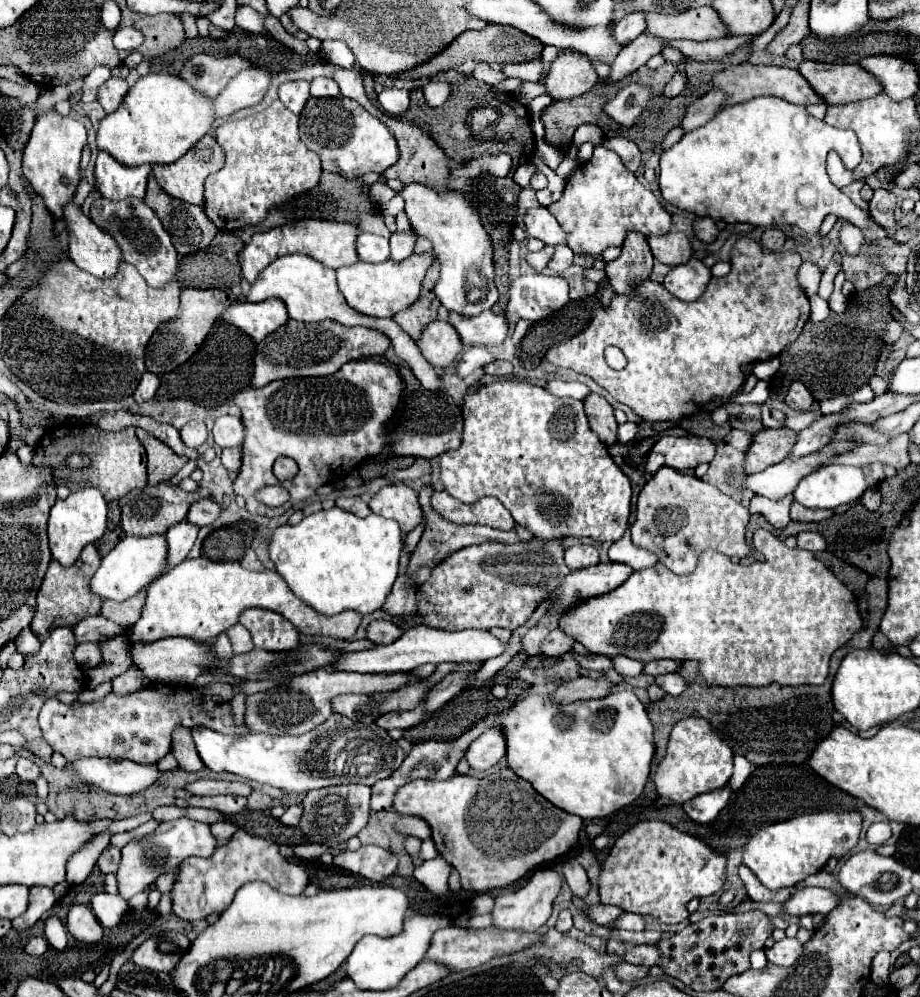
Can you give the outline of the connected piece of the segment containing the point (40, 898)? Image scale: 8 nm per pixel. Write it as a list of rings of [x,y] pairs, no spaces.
[[[44,886],[30,888],[30,906],[22,916],[12,920],[12,928],[14,930],[32,928],[38,920],[42,920],[52,910],[54,904],[56,904],[56,898],[54,898],[50,888],[44,888]]]

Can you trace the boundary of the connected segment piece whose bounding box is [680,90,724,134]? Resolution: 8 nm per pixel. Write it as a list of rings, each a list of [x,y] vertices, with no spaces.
[[[708,92],[702,98],[698,98],[696,102],[692,102],[680,122],[680,128],[686,132],[692,132],[694,128],[706,124],[708,120],[714,118],[714,114],[720,110],[720,104],[724,100],[724,92]]]

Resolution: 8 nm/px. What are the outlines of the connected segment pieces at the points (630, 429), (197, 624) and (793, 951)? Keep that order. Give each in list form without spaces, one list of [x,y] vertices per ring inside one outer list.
[[[626,422],[626,424],[618,426],[618,442],[620,442],[620,444],[632,442],[634,436],[636,436],[636,432],[638,432],[638,426],[636,426],[634,422]]]
[[[204,556],[194,560],[186,558],[174,566],[172,572],[158,576],[146,592],[148,596],[142,618],[130,636],[134,642],[154,642],[170,636],[188,636],[206,642],[238,624],[238,618],[246,608],[264,608],[278,612],[294,624],[298,634],[330,636],[338,640],[350,640],[362,620],[362,616],[352,610],[340,612],[336,616],[322,616],[314,612],[292,594],[276,570],[252,572],[242,568],[238,562],[214,562]]]
[[[784,938],[780,942],[774,942],[774,946],[766,950],[768,962],[776,966],[792,966],[800,954],[802,944],[796,938]]]

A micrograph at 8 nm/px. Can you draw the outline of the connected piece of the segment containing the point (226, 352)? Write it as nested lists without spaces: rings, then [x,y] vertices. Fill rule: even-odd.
[[[216,322],[204,342],[206,344],[200,346],[200,350],[188,362],[184,362],[176,370],[172,370],[160,378],[160,388],[156,392],[156,400],[184,398],[184,400],[192,400],[200,406],[220,406],[248,386],[250,376],[252,376],[254,340],[248,338],[242,330],[238,330],[232,324]]]

